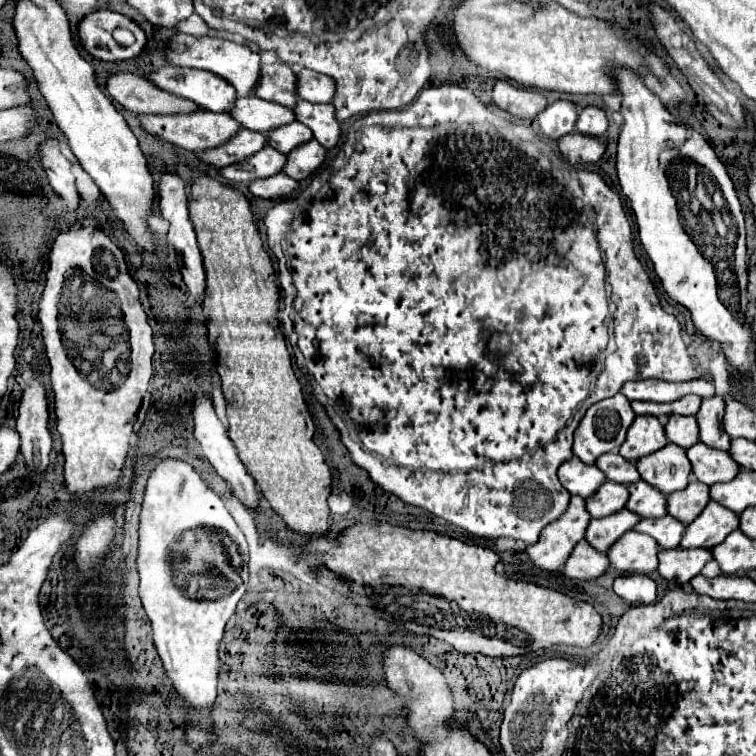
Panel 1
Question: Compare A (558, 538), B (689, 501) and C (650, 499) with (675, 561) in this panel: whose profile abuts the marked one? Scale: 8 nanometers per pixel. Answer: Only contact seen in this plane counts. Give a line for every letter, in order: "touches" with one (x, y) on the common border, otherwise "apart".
A: apart
B: apart
C: apart

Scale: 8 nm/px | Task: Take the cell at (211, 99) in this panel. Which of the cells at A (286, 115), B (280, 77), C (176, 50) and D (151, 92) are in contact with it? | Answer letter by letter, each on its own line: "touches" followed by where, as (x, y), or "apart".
A: touches (234, 104)
B: apart
C: touches (210, 72)
D: touches (172, 92)

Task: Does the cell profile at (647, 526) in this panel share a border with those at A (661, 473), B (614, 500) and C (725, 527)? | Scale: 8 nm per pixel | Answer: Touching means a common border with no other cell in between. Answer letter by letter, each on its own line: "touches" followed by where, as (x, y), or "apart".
A: apart
B: apart
C: touches (682, 535)

